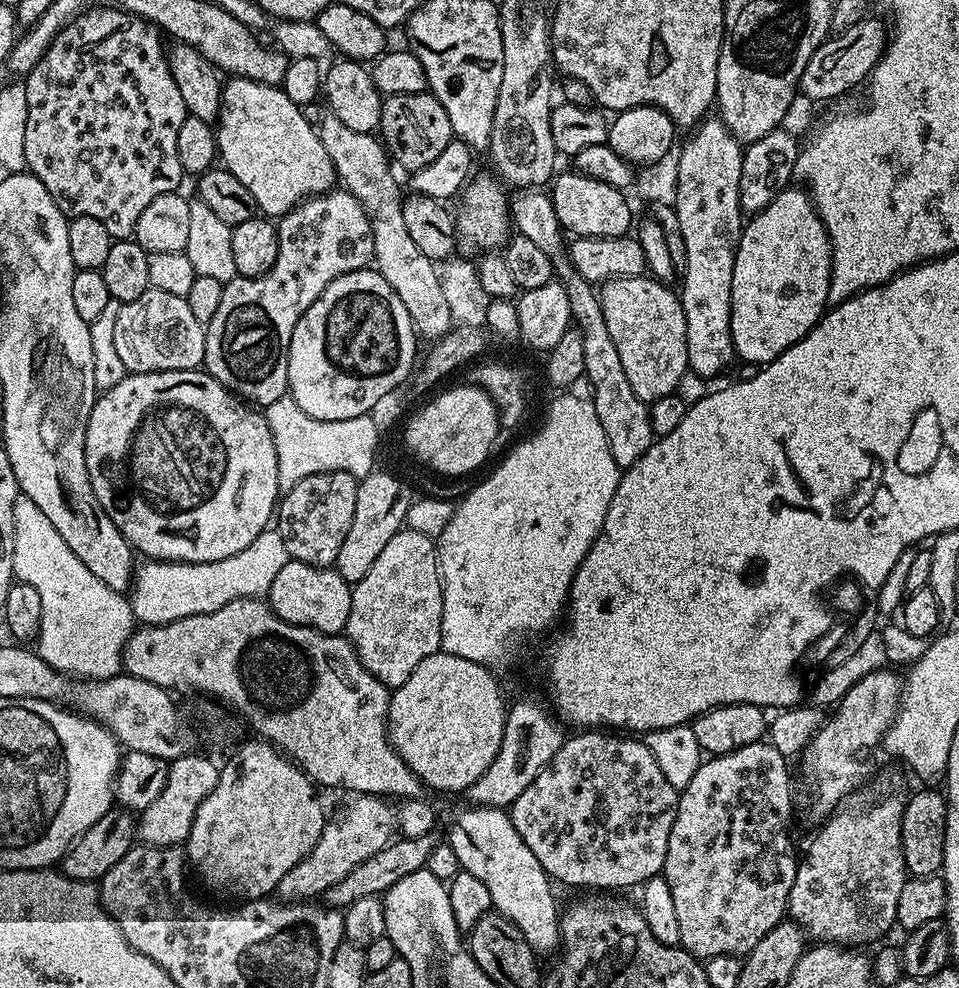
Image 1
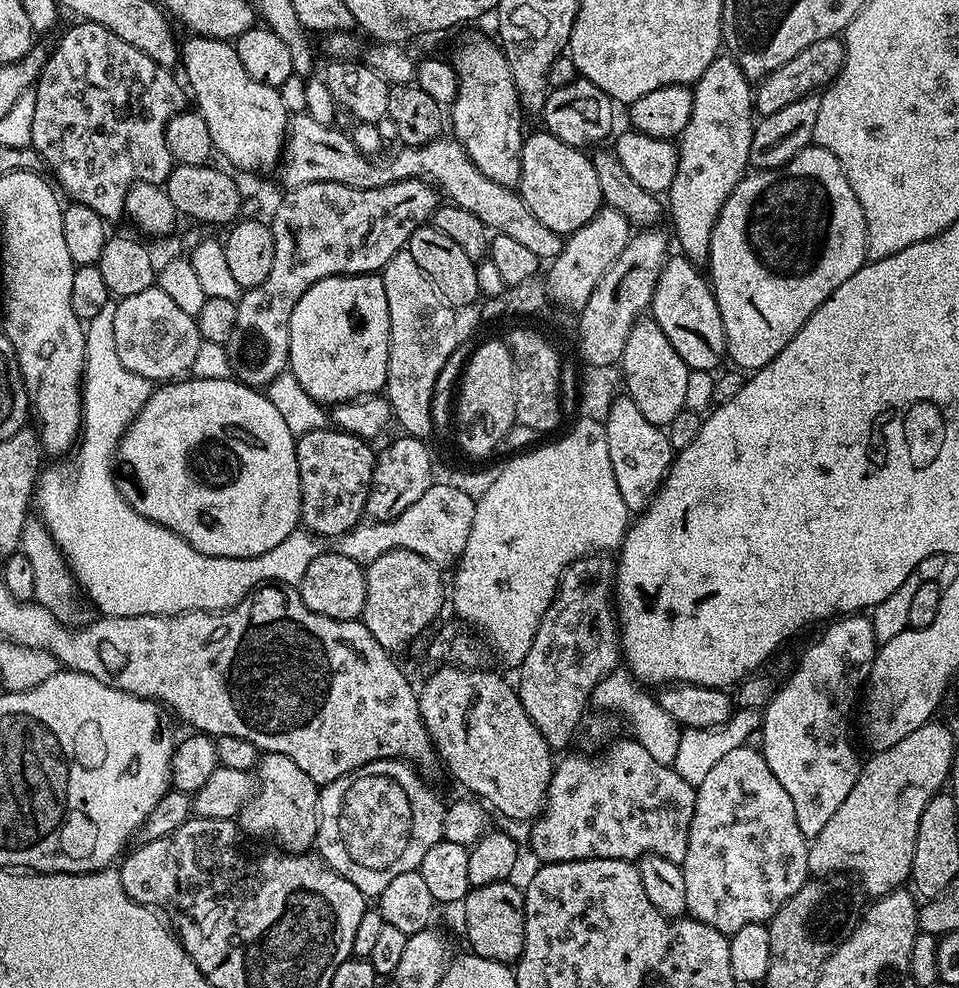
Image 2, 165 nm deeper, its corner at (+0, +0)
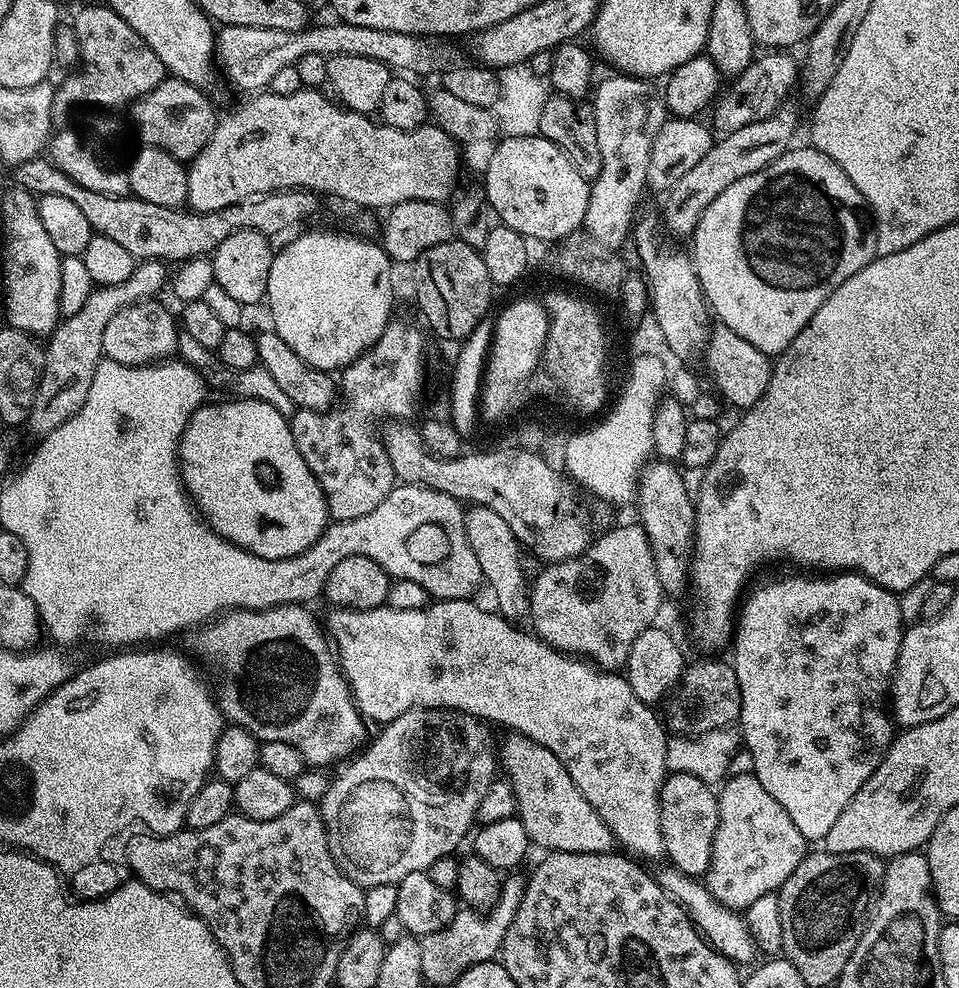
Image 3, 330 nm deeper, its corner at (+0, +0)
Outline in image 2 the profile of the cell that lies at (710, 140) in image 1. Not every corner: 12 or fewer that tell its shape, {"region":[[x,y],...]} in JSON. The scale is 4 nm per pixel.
{"region":[[721,54],[692,88],[666,193],[679,251],[707,261],[749,171],[753,85]]}

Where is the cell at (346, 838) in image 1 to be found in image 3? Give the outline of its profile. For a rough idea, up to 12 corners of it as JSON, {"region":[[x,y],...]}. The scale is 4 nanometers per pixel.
{"region":[[412,708],[318,807],[365,890],[451,856],[498,776],[485,721]]}

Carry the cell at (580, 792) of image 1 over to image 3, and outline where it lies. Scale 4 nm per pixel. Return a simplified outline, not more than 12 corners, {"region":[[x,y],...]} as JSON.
{"region":[[694,774],[665,775],[662,834],[671,867],[703,877],[718,802]]}

